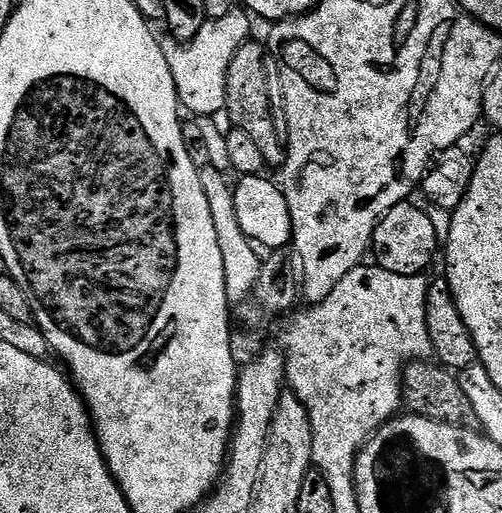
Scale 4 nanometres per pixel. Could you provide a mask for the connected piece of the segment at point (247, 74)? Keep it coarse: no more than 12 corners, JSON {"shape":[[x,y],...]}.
{"shape":[[244,42],[227,68],[224,113],[277,168],[266,47]]}

